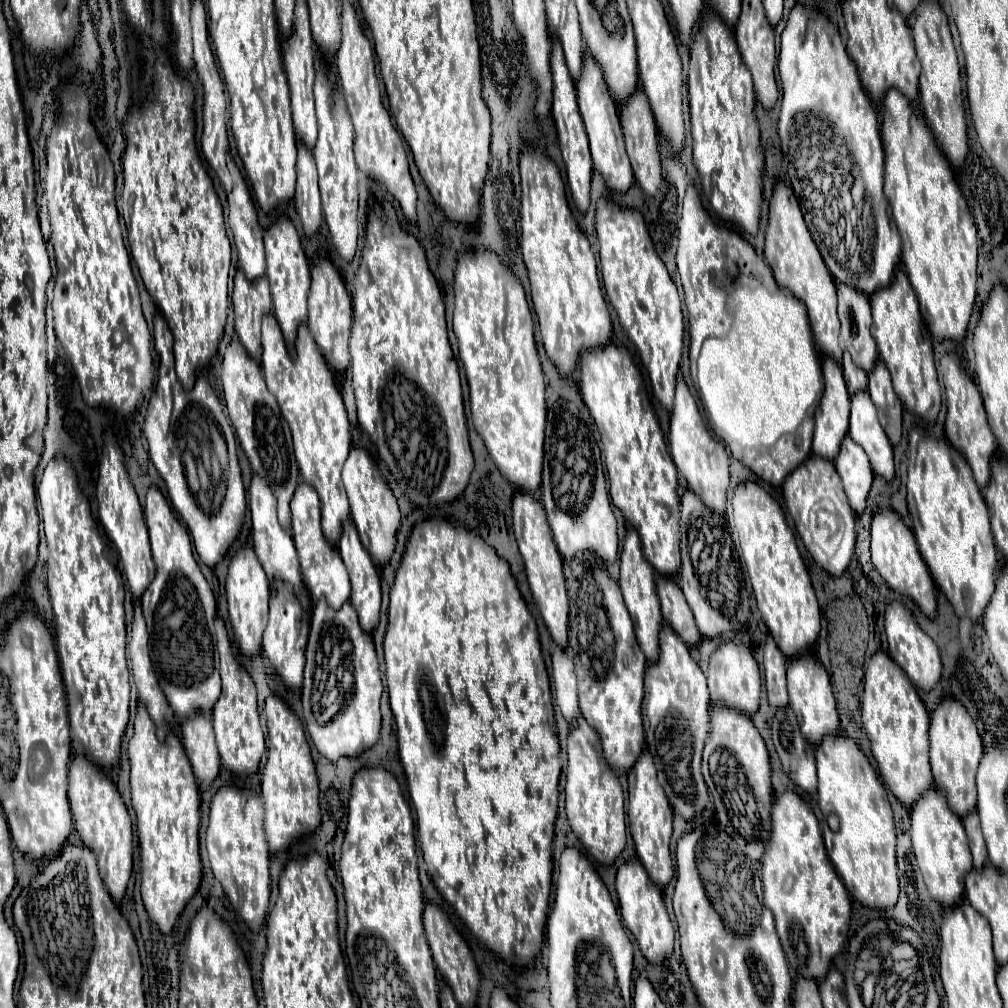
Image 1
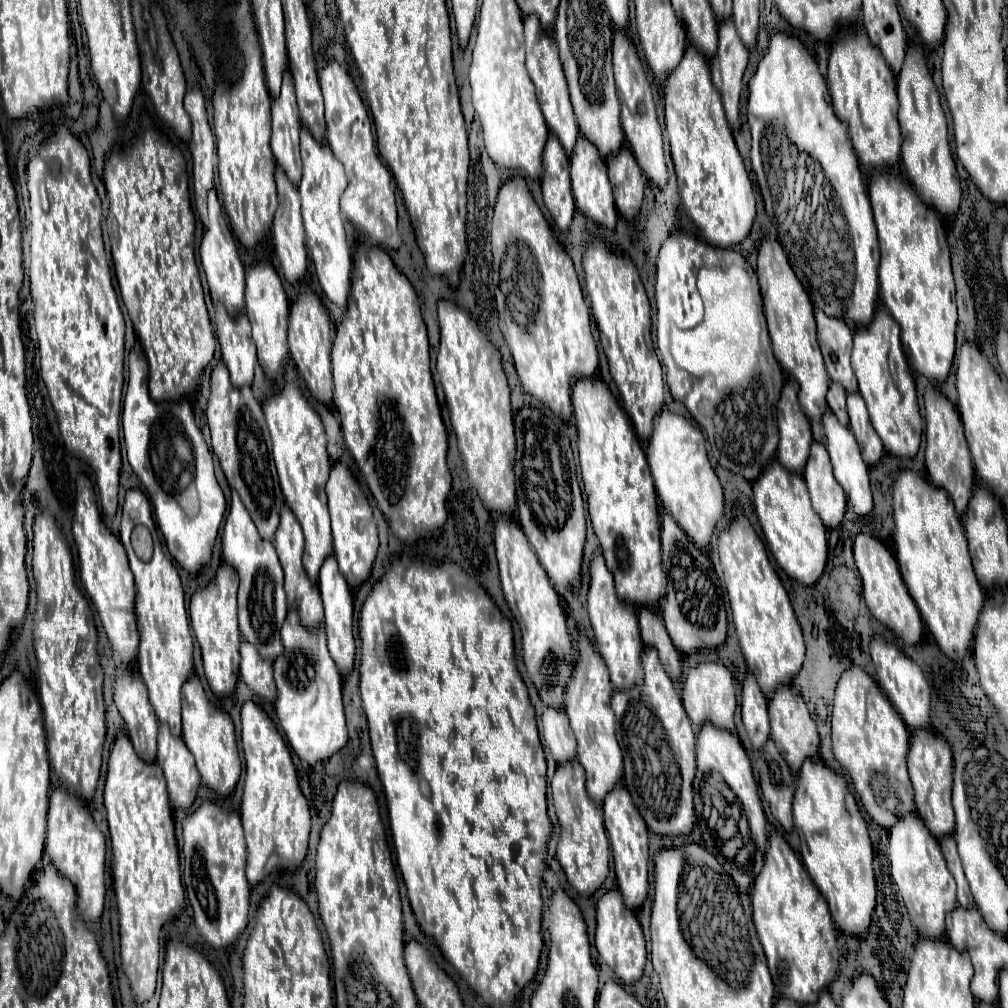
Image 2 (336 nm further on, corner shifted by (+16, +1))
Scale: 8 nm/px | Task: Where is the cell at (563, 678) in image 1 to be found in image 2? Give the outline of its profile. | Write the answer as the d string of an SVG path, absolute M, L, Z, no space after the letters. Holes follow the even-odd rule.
M544 708L542 734L556 764L564 764L576 756L576 738L568 726L568 716L564 712Z

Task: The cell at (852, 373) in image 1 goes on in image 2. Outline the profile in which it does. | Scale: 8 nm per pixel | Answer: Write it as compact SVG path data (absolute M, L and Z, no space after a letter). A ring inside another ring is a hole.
M830 382L828 390L828 406L836 414L836 418L848 426L848 412L846 412L846 390L842 386L836 386L836 382Z

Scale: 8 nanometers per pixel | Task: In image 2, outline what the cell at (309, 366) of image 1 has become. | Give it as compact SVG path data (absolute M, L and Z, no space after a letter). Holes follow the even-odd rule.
M288 382L282 388L282 392L278 392L276 396L270 396L268 400L264 400L262 410L264 410L266 424L272 436L272 454L274 454L274 464L278 470L278 480L280 480L286 506L294 512L296 520L300 522L304 530L306 546L304 546L302 564L312 586L316 586L318 570L324 558L332 554L332 532L330 532L328 504L324 494L324 486L326 486L332 464L326 452L324 426L320 416L302 396L300 388L292 382Z

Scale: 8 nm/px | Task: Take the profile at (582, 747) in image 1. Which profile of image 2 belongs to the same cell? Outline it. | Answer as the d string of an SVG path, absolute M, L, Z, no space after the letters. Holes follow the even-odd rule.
M578 760L560 766L550 786L554 794L554 808L562 826L560 840L558 840L558 862L566 872L570 886L582 896L592 896L604 884L608 876L608 864L610 864L610 848L602 824L600 804L592 802L590 796L586 794L584 768L580 766Z

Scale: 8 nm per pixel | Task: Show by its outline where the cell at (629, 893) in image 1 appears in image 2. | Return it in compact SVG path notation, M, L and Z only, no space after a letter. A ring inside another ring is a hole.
M610 890L598 900L598 904L596 904L596 922L598 922L598 926L596 926L594 946L600 954L600 958L614 970L614 974L624 984L634 984L636 980L640 980L640 976L644 972L644 964L646 964L646 942L644 942L640 922L624 906L618 890Z

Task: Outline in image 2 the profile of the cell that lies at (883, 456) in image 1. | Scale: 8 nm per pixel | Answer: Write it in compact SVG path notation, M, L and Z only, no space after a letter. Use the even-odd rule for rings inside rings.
M832 412L824 414L824 430L826 430L826 450L830 454L834 478L844 488L846 498L848 498L848 506L856 514L862 514L862 516L870 514L872 512L872 492L870 492L870 480L868 480L868 466L864 464L864 460L860 456L860 448L856 444L856 438L852 438L852 430L848 426L842 426Z

